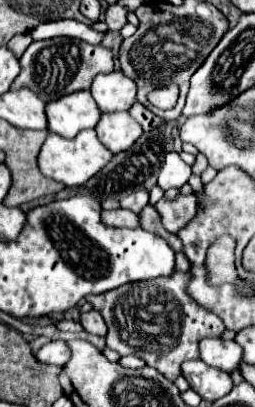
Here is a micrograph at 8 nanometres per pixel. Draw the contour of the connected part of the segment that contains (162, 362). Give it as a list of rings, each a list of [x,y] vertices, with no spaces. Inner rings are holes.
[[[176,273],[172,277],[158,277],[142,283],[126,283],[102,295],[88,295],[86,301],[98,309],[108,325],[106,345],[120,355],[142,357],[150,367],[158,369],[168,379],[176,379],[180,365],[188,359],[200,359],[198,343],[204,337],[222,337],[226,331],[220,317],[206,311],[186,295],[190,273]],[[142,291],[142,301],[140,301]]]

